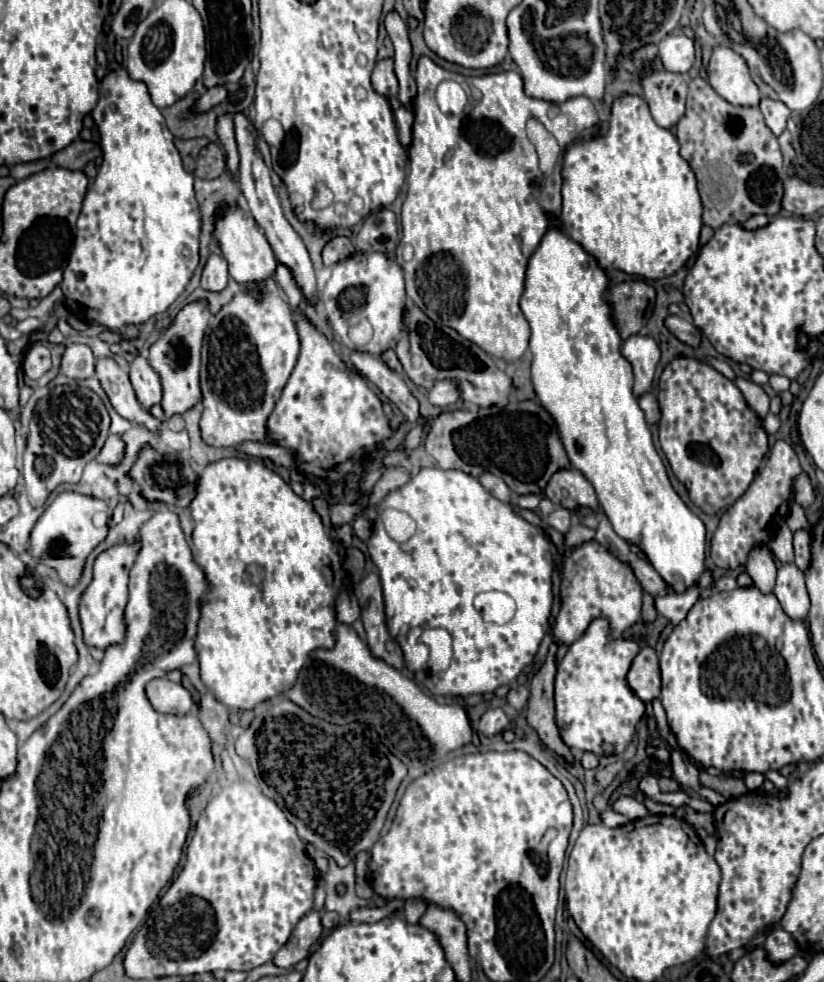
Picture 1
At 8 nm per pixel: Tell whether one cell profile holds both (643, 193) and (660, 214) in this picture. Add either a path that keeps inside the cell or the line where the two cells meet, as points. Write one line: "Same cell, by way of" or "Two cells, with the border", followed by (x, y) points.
Same cell, by way of (652, 202)

